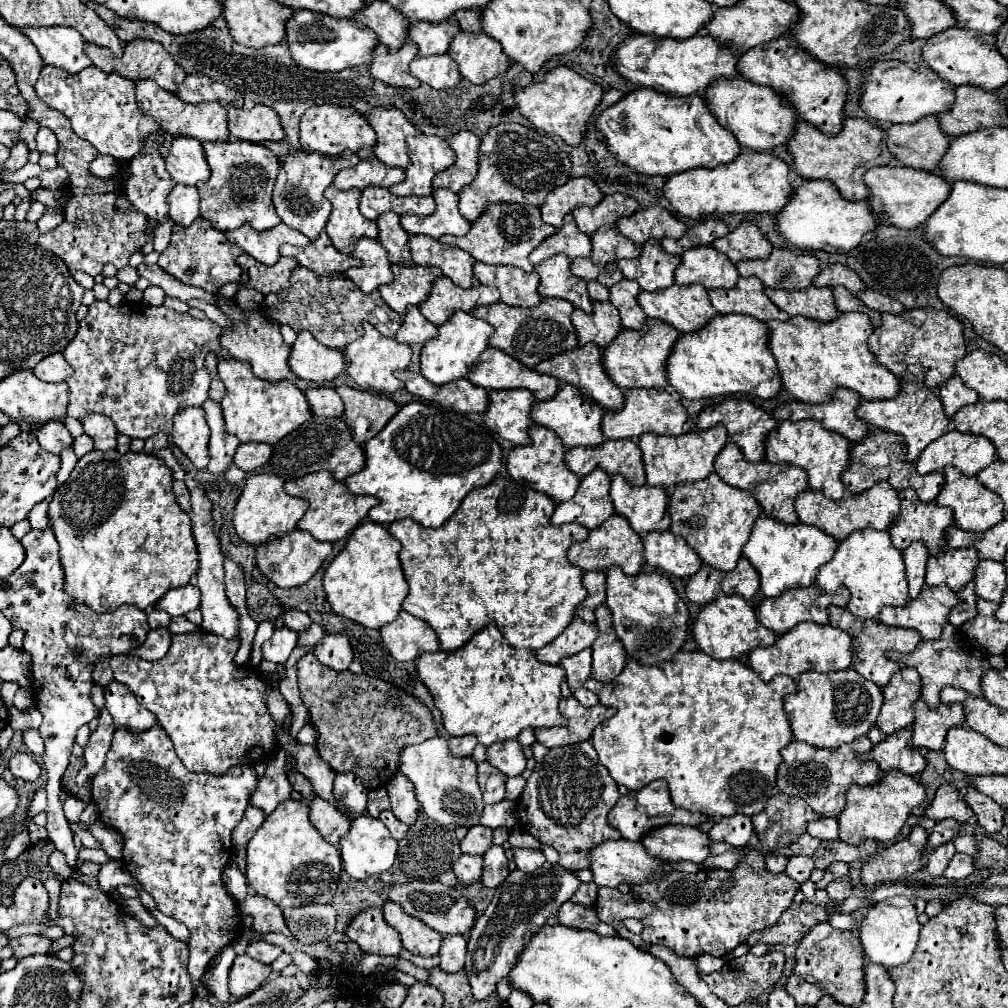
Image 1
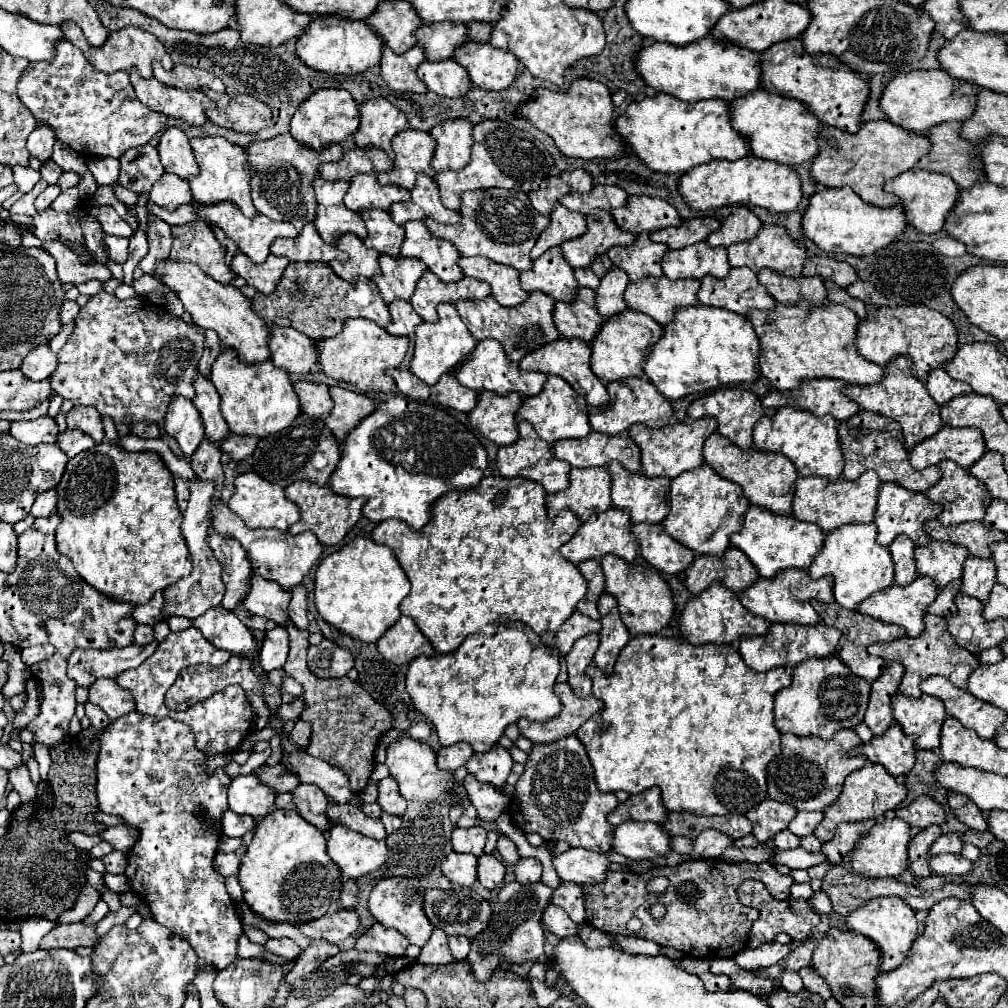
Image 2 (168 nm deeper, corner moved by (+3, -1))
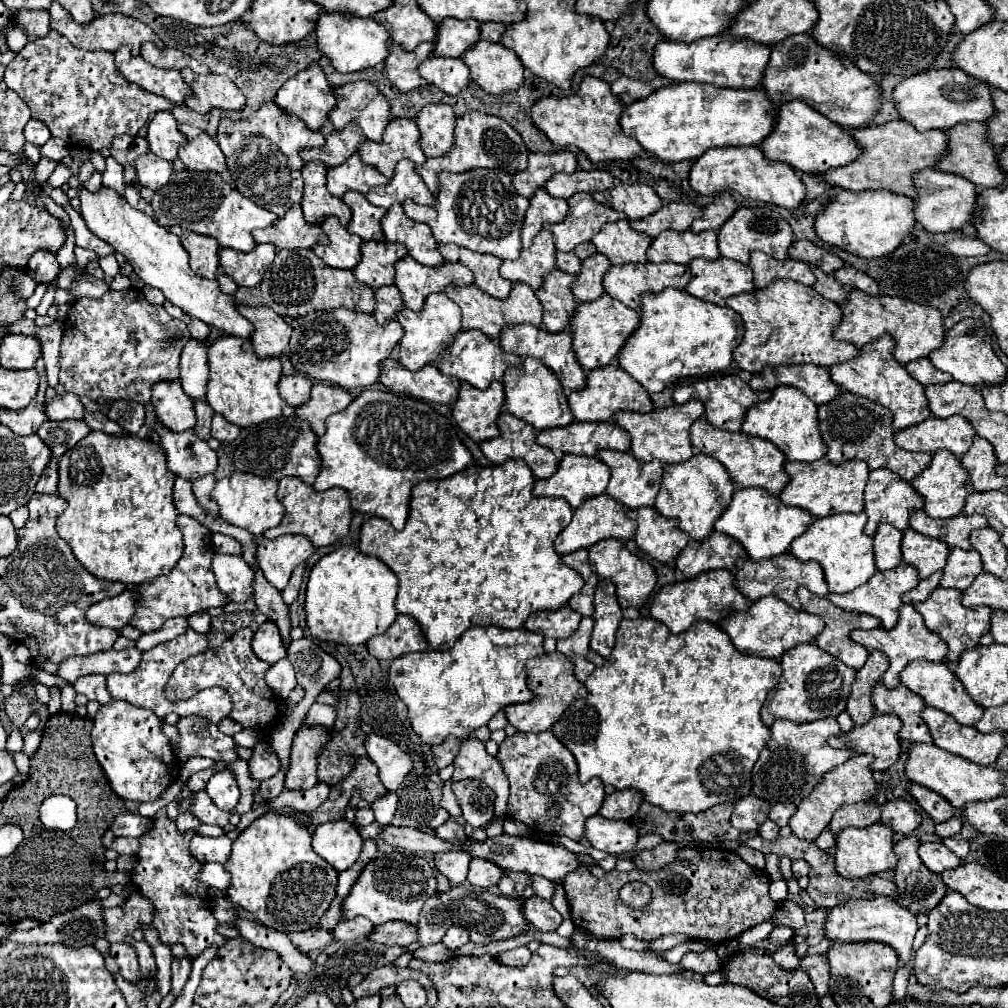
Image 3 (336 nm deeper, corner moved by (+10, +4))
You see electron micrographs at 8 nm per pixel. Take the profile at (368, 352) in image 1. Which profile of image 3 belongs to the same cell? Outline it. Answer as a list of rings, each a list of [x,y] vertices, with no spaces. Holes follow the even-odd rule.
[[[330,309],[330,311],[310,311],[304,317],[296,317],[292,323],[292,337],[286,349],[290,365],[294,365],[298,371],[306,373],[308,377],[314,377],[318,383],[330,383],[338,385],[342,389],[366,389],[380,377],[380,363],[390,355],[392,347],[398,345],[402,339],[404,329],[398,321],[390,319],[386,325],[378,325],[372,315],[362,313],[358,309]]]

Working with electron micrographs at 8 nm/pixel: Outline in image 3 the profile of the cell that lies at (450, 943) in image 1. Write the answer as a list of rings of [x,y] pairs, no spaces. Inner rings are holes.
[[[452,925],[452,927],[446,931],[444,939],[442,939],[442,943],[444,943],[448,949],[460,949],[460,947],[466,945],[468,941],[470,941],[470,939],[468,939],[466,929],[462,929],[462,927],[458,927],[458,925]]]

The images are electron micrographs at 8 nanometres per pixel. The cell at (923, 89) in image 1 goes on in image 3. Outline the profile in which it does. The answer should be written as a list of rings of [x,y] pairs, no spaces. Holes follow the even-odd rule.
[[[952,67],[952,69],[930,69],[904,79],[894,89],[894,101],[902,119],[914,125],[918,131],[928,129],[950,129],[966,121],[988,121],[996,109],[992,105],[992,89],[984,81]]]

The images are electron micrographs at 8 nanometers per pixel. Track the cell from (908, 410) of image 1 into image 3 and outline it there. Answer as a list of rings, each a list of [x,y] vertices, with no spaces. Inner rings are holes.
[[[886,333],[880,337],[880,341],[860,347],[858,357],[854,357],[846,363],[832,365],[828,371],[830,371],[832,381],[836,385],[844,387],[846,391],[868,397],[870,401],[876,401],[880,405],[886,405],[894,413],[894,427],[906,429],[906,427],[912,427],[912,425],[928,419],[930,409],[928,409],[928,401],[924,397],[924,387],[916,379],[912,379],[908,375],[908,371],[894,359],[892,349],[894,349],[894,341]]]

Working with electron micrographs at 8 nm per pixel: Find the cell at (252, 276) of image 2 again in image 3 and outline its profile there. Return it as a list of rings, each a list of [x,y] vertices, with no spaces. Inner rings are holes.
[[[270,243],[256,245],[254,251],[242,253],[234,249],[220,249],[218,259],[228,277],[234,279],[240,287],[254,287],[260,283],[264,271],[274,261],[276,249]]]

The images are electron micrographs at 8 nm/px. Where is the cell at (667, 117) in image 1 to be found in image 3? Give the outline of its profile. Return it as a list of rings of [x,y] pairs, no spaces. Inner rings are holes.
[[[672,83],[654,91],[650,97],[628,105],[620,125],[646,151],[662,161],[698,159],[712,147],[760,145],[776,123],[776,105],[758,85],[754,89],[726,89],[702,83]]]

